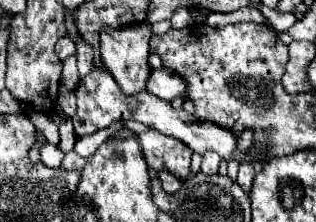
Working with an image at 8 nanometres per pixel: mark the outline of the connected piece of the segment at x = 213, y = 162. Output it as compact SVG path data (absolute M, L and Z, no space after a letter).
M205 153L203 155L203 163L201 163L201 171L207 173L207 175L215 175L217 169L219 169L219 155L215 153Z

